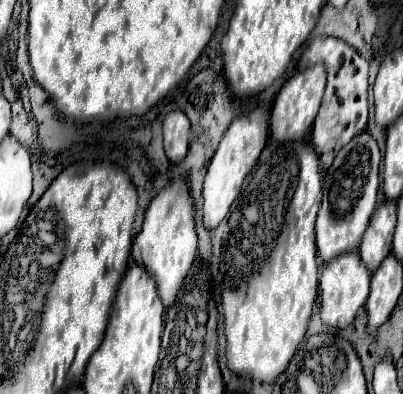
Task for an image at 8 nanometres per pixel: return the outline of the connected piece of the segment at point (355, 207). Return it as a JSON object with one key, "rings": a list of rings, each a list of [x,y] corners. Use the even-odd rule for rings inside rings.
{"rings":[[[362,132],[354,136],[338,152],[332,166],[328,168],[326,178],[324,178],[322,206],[316,218],[316,246],[318,246],[318,256],[322,262],[330,262],[342,252],[352,252],[360,246],[362,234],[376,208],[378,166],[380,166],[378,144],[368,132]]]}

